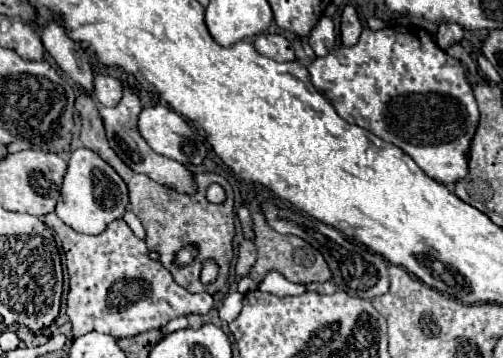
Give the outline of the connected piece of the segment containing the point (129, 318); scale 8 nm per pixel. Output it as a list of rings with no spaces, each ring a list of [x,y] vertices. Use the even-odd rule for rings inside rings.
[[[57,214],[43,216],[43,222],[53,228],[63,242],[71,286],[67,296],[67,316],[73,324],[73,336],[95,330],[113,338],[131,338],[153,328],[163,328],[173,318],[207,314],[213,308],[211,294],[191,294],[179,286],[171,272],[163,268],[159,260],[149,256],[145,242],[139,240],[123,220],[111,222],[99,236],[75,232],[71,226],[61,222]]]

